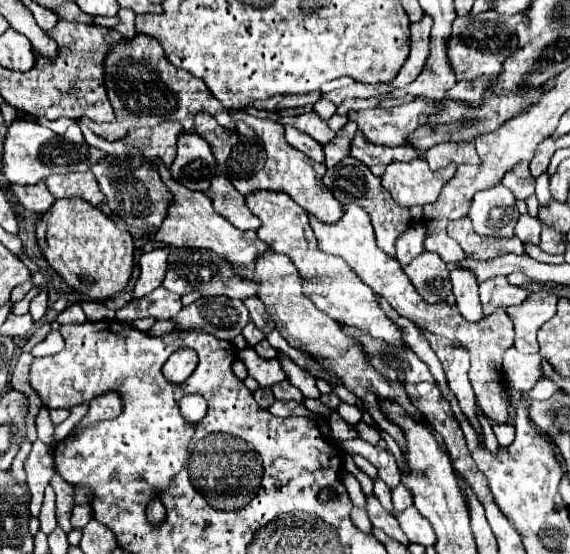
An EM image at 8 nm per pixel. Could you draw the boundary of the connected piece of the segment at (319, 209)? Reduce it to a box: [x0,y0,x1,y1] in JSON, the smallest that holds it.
[235,111,341,223]

